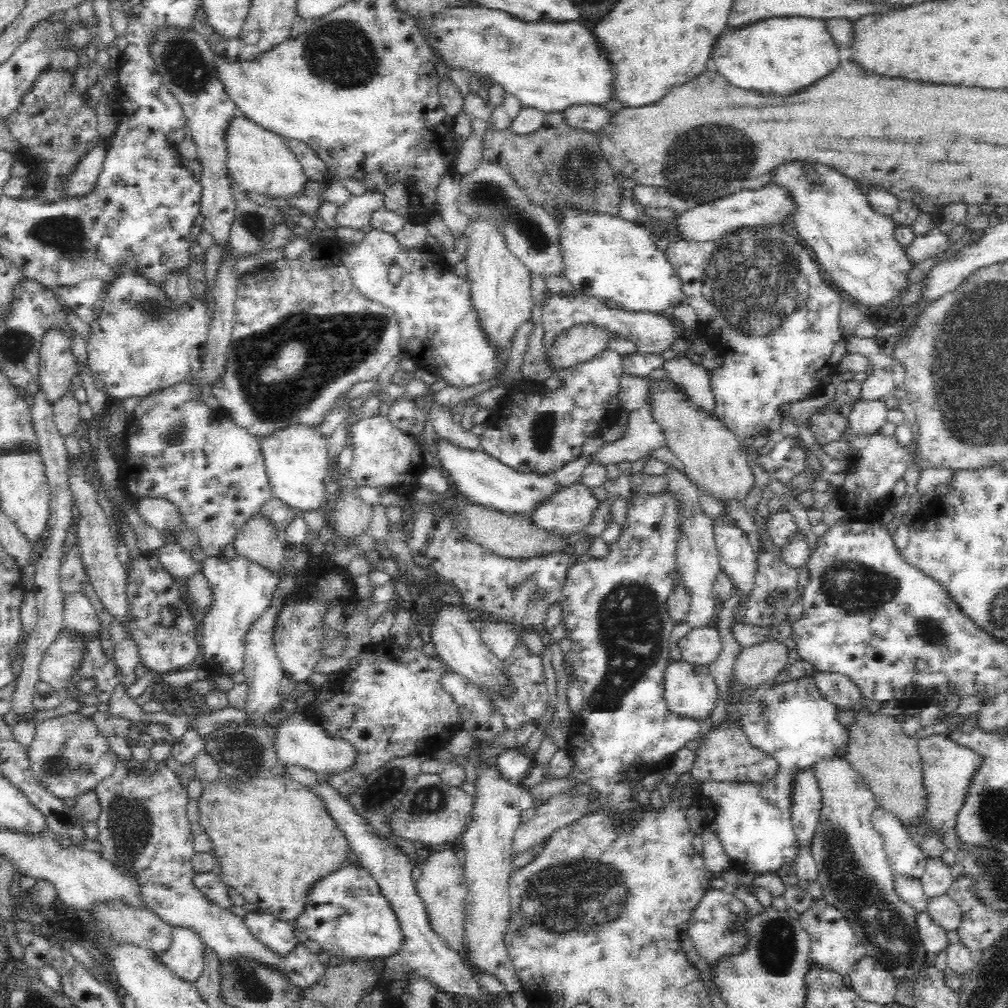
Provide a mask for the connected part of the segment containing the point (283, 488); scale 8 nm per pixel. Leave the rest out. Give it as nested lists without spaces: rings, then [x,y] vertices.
[[[292,423],[286,428],[260,438],[265,469],[269,478],[272,497],[296,512],[314,512],[325,509],[328,500],[324,477],[329,470],[327,439],[316,429]]]

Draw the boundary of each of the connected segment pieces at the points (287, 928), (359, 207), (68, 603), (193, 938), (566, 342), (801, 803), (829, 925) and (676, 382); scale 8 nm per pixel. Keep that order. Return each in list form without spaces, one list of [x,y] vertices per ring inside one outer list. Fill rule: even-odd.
[[[260,910],[248,911],[242,920],[256,937],[256,940],[283,958],[288,952],[294,950],[296,945],[300,944],[294,935],[294,928],[288,924],[288,921],[277,919],[273,914]]]
[[[367,190],[360,196],[353,196],[344,206],[341,206],[335,216],[338,226],[360,230],[371,221],[371,216],[384,206],[384,195]]]
[[[82,593],[66,596],[66,600],[63,601],[63,610],[64,628],[91,636],[91,641],[92,636],[95,636],[96,641],[100,641],[101,621],[88,597]]]
[[[174,926],[172,930],[173,939],[170,948],[164,953],[157,953],[157,957],[166,965],[166,967],[168,967],[168,969],[174,971],[178,977],[188,981],[188,983],[195,983],[202,975],[202,958],[205,953],[204,941],[201,939],[201,936],[191,928]]]
[[[579,324],[558,334],[543,357],[552,372],[576,367],[596,356],[598,352],[606,351],[611,338],[614,336],[602,327]]]
[[[812,769],[799,772],[792,789],[791,823],[800,847],[811,850],[823,805],[822,793]]]
[[[823,898],[813,900],[809,909],[799,913],[797,918],[801,927],[809,934],[811,940],[811,962],[822,969],[840,975],[850,975],[858,961],[867,955],[867,949],[854,934],[851,924],[846,920],[843,912],[828,904]]]
[[[682,354],[669,361],[665,360],[663,368],[666,370],[666,380],[674,385],[676,393],[680,391],[688,399],[688,403],[714,417],[715,396],[711,387],[710,370]]]

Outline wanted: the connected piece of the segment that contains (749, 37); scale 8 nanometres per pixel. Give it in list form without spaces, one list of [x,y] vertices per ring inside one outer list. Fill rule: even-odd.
[[[792,16],[760,20],[740,30],[724,30],[714,46],[711,67],[738,88],[764,96],[790,96],[832,74],[839,66],[839,49],[823,19]]]

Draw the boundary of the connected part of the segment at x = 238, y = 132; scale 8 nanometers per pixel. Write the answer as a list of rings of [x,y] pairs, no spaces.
[[[237,115],[229,122],[227,141],[229,177],[244,191],[286,200],[302,194],[308,177],[282,136],[262,128],[245,116]]]

